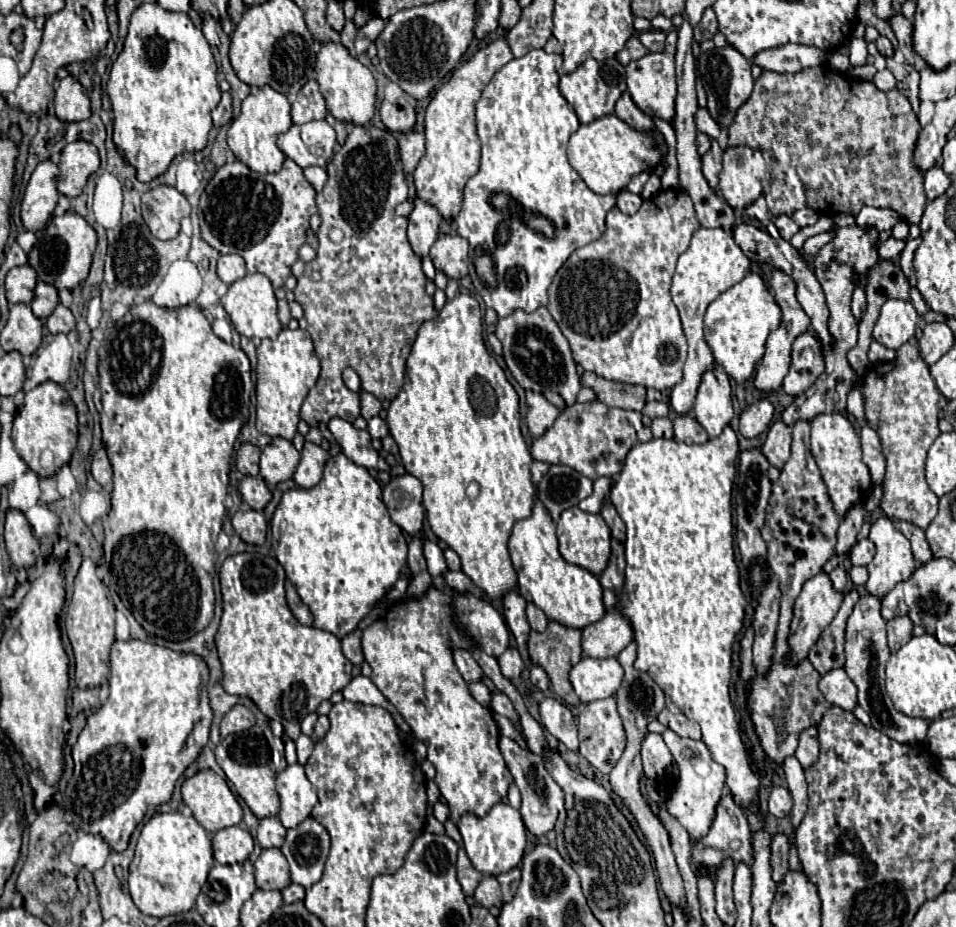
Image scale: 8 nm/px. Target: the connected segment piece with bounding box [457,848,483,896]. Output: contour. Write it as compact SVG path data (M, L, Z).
M459 848L459 860L457 860L457 878L463 886L465 896L473 896L473 890L477 888L477 884L481 882L483 874L479 870L475 870L475 866L471 864L467 852L463 848Z

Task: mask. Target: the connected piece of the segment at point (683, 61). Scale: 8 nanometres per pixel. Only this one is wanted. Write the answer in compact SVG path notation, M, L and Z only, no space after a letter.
M685 18L681 28L679 28L679 40L677 40L677 54L675 54L675 64L677 64L677 114L673 118L673 128L677 134L677 162L679 162L679 188L685 190L693 198L693 206L699 218L699 224L705 228L727 228L735 224L735 212L733 208L717 196L717 192L709 186L701 172L701 156L697 152L695 136L697 136L697 126L695 126L695 112L697 112L697 94L695 94L695 58L693 58L693 28L689 26L689 20Z

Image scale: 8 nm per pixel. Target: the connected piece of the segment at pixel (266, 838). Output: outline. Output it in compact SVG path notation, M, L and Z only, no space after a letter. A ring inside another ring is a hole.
M277 816L263 818L257 830L257 840L263 848L279 848L285 840L285 828L281 826L281 820Z

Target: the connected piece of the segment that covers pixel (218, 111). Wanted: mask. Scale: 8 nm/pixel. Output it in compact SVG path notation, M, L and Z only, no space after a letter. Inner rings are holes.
M223 92L221 94L221 102L219 106L211 112L211 118L213 118L213 126L219 128L219 126L225 126L231 122L233 114L231 114L231 94L229 92Z

